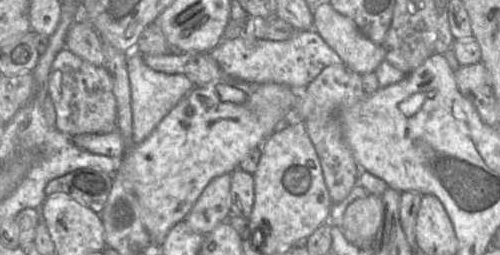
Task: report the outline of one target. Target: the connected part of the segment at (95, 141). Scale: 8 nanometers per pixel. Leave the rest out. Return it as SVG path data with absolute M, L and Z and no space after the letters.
M118 131L108 134L81 134L72 137L80 149L93 154L121 159L127 150Z

